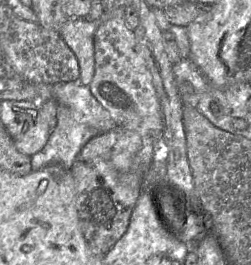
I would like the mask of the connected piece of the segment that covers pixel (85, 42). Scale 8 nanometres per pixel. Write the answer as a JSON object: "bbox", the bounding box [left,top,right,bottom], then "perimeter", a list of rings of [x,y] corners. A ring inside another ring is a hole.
{"bbox":[60,18,101,85],"perimeter":[[[69,18],[62,26],[60,34],[75,54],[79,68],[80,80],[89,85],[95,73],[94,35],[101,21],[88,21],[86,18]]]}

